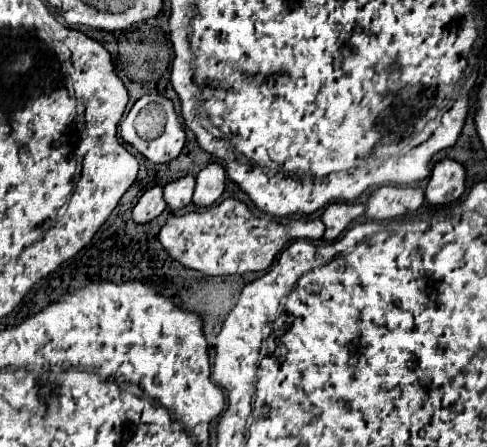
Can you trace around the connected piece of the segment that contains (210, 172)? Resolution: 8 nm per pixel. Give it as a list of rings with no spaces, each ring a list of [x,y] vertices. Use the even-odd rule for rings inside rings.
[[[218,162],[208,164],[196,176],[196,190],[194,190],[192,202],[200,208],[212,206],[222,196],[224,182],[226,182],[226,172],[224,172],[222,164],[218,164]]]

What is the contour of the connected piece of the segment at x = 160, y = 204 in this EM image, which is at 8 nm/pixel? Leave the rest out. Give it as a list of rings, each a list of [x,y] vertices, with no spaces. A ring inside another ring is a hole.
[[[154,186],[154,188],[148,188],[140,196],[140,200],[136,202],[136,206],[132,210],[132,218],[138,224],[146,224],[146,222],[154,220],[164,208],[166,208],[166,202],[164,202],[164,194],[162,194],[162,186]]]

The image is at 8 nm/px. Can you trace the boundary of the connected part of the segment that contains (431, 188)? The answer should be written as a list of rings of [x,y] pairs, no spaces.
[[[444,158],[434,164],[424,196],[430,204],[456,202],[464,192],[464,180],[466,180],[464,166],[454,160]]]

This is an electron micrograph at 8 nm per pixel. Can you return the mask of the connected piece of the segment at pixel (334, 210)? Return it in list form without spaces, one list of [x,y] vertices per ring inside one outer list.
[[[344,202],[344,204],[330,204],[324,212],[322,212],[322,222],[326,226],[326,232],[324,232],[324,242],[332,242],[334,238],[338,238],[346,226],[358,218],[360,214],[364,214],[364,206],[362,204],[352,204],[352,202]]]

